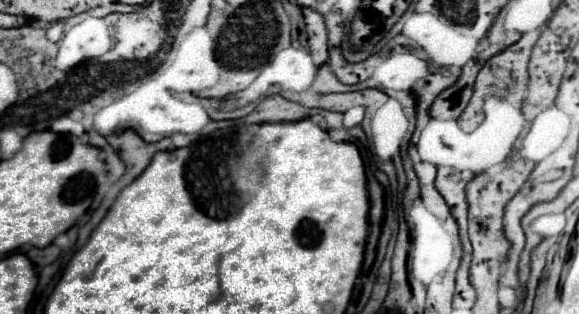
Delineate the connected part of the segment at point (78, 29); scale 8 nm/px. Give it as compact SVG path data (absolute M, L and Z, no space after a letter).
M87 17L85 21L73 25L59 41L55 67L61 71L69 71L77 63L101 57L109 49L111 35L105 21L99 17Z

